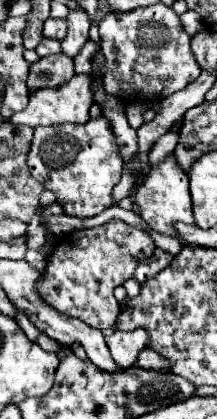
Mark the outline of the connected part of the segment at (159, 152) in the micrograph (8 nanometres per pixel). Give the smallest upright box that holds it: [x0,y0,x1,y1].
[150,132,178,166]

